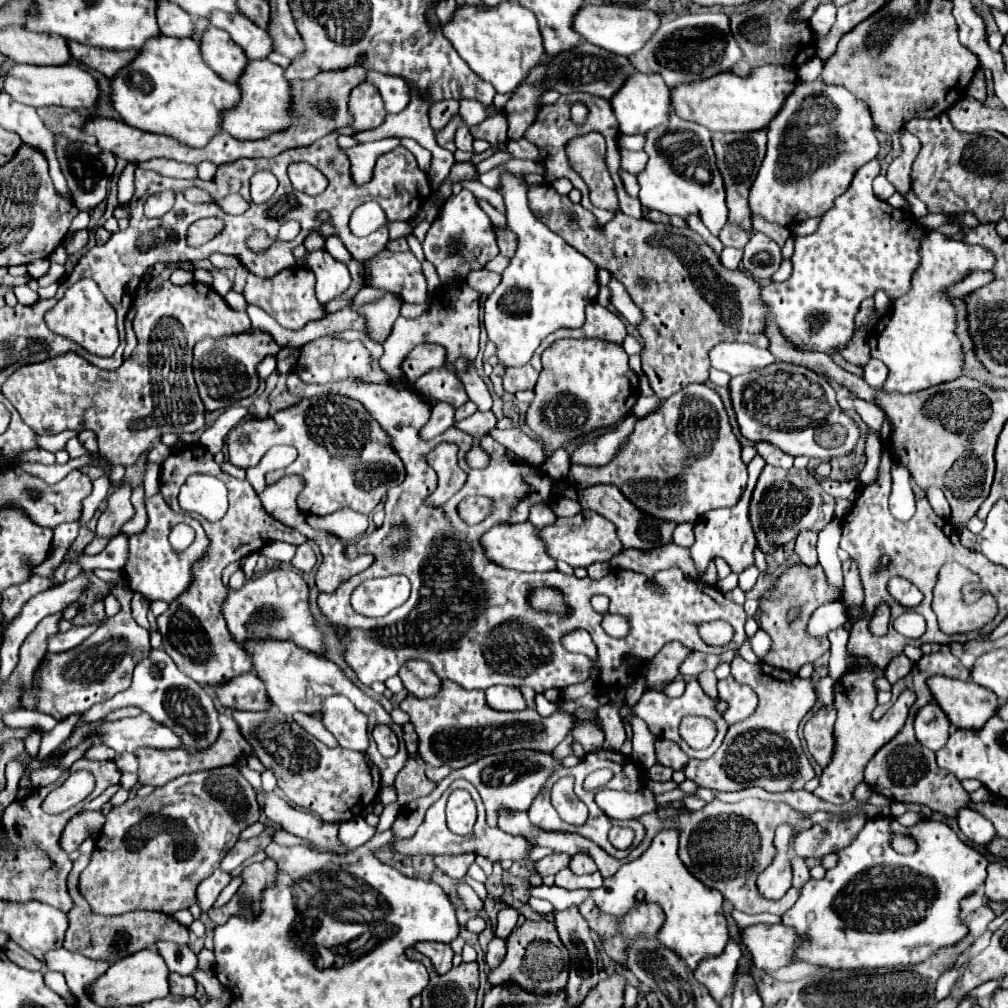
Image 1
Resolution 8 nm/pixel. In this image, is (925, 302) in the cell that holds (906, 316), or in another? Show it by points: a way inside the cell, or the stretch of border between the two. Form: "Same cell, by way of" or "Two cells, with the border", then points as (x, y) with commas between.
Same cell, by way of (915, 307)

